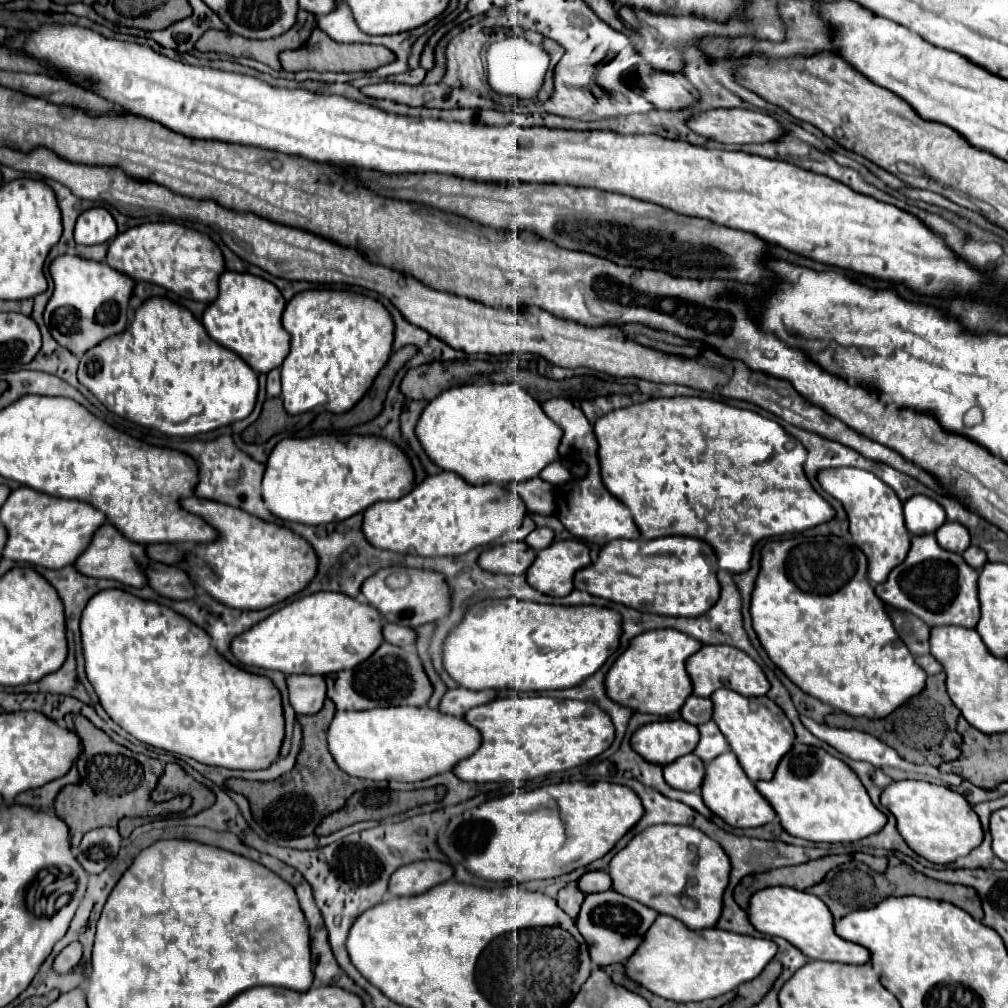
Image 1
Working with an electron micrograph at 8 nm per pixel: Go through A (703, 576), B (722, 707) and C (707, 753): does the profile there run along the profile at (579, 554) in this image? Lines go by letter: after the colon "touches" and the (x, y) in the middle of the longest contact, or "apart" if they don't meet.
A: touches (578, 571)
B: apart
C: apart

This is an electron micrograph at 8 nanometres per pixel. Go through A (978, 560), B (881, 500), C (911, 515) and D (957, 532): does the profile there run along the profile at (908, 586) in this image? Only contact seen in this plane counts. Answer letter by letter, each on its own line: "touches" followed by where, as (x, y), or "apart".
A: touches (969, 564)
B: touches (897, 564)
C: touches (923, 534)
D: touches (946, 549)

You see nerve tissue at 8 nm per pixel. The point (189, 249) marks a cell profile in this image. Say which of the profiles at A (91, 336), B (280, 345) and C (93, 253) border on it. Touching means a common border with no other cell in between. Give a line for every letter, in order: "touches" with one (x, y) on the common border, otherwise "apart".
A: touches (120, 271)
B: touches (218, 288)
C: touches (106, 253)

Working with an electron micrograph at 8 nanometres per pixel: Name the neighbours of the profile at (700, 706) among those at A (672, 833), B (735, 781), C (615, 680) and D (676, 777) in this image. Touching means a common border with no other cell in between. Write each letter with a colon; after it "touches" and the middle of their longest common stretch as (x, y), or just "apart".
A: apart
B: apart
C: touches (685, 702)
D: apart

